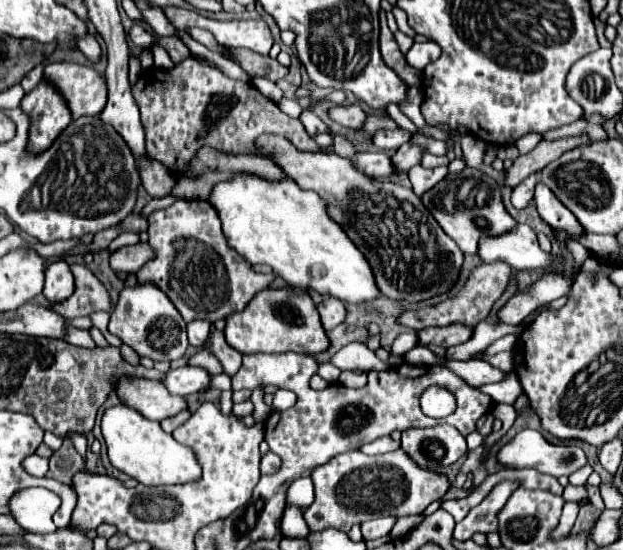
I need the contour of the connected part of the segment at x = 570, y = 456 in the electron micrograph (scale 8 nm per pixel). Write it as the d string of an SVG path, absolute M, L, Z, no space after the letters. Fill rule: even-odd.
M537 430L519 432L511 442L507 442L505 446L501 446L495 452L495 458L497 458L499 464L503 464L507 468L517 468L517 470L533 468L533 470L537 470L541 474L549 474L549 476L555 476L555 478L571 476L573 472L577 472L587 462L587 456L579 446L557 446L557 444L551 444Z

